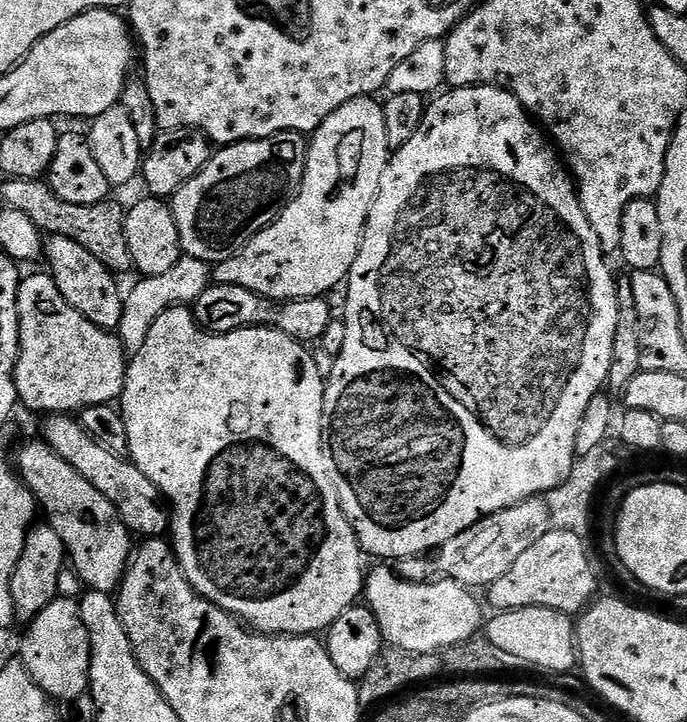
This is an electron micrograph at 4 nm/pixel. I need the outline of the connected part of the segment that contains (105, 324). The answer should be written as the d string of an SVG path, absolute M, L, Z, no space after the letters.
M48 236L44 241L42 253L43 263L48 263L47 275L51 276L54 286L58 286L58 294L82 314L94 326L116 330L122 322L125 297L116 285L117 277L94 254L90 254L74 238L69 236Z

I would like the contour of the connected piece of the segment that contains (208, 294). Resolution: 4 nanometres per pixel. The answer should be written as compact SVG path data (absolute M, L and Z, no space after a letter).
M213 283L195 300L194 319L203 331L215 332L217 336L243 328L263 326L282 330L282 334L308 346L311 345L311 340L312 343L318 342L322 334L326 334L326 326L330 326L334 318L334 312L326 301L324 296L311 296L301 300L277 302L267 300L266 297L254 294L242 286Z

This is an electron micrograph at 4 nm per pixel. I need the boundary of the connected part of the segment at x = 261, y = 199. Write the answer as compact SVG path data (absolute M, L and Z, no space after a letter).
M279 132L270 138L258 138L257 140L243 140L237 144L225 144L219 150L213 151L212 157L208 159L208 164L194 178L190 178L181 188L170 198L170 207L174 214L174 222L178 222L178 238L180 239L180 250L183 255L193 256L201 259L202 262L215 266L232 260L235 256L241 255L251 245L252 239L262 230L266 230L286 210L286 206L295 200L297 192L300 191L300 184L304 180L304 171L308 161L309 141L299 132Z

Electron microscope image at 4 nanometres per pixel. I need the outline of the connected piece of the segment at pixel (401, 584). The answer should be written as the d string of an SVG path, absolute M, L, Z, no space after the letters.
M380 566L367 573L364 581L363 599L366 607L372 611L374 618L378 618L380 633L391 647L401 648L407 652L438 652L442 648L449 648L455 644L464 644L481 631L480 604L475 600L473 593L463 584L456 583L451 578L437 578L431 582L413 582L405 580L403 576L392 572L391 567Z

